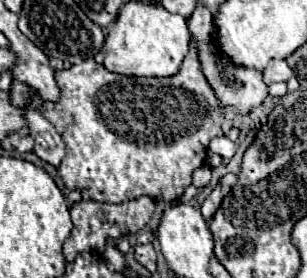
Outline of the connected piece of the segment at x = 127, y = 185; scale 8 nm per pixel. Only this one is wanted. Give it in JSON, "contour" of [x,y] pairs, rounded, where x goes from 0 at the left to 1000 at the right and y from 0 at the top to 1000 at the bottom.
{"contour":[[[622,151],[622,187],[596,216],[583,259],[550,281],[394,273],[290,209],[264,230],[238,230],[225,252],[179,259],[179,288],[199,324],[192,360],[140,360],[127,403],[179,453],[212,511],[212,568],[186,597],[186,626],[225,683],[264,683],[270,719],[355,734],[414,727],[453,705],[544,727],[583,719],[622,662],[622,626],[668,590],[681,504],[726,482],[720,374],[655,259],[635,151]]]}

